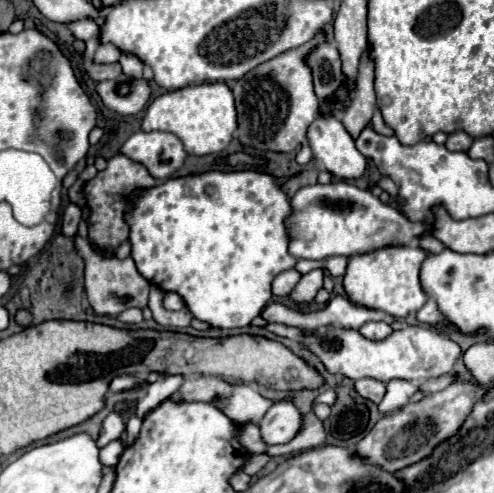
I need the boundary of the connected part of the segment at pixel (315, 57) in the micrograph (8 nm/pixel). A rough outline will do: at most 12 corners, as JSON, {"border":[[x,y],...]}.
{"border":[[320,42],[304,58],[320,100],[340,90],[344,74],[334,44]]}

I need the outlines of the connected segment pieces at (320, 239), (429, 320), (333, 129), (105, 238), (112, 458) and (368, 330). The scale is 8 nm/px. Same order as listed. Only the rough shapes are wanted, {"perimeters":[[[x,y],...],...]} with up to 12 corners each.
{"perimeters":[[[348,182],[300,188],[292,256],[354,256],[430,228]],[[428,300],[418,312],[416,318],[424,324],[444,322],[458,332],[454,324],[448,324],[436,300]],[[320,114],[308,128],[316,160],[358,180],[366,158],[344,124]],[[124,154],[84,184],[88,240],[114,256],[126,196],[156,178]],[[120,440],[100,450],[104,466],[116,466],[122,450]],[[366,322],[360,334],[382,340],[392,334],[386,322]]]}

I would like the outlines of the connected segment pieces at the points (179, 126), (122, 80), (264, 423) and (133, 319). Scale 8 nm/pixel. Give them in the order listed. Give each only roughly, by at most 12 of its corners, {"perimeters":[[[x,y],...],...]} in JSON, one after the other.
{"perimeters":[[[224,82],[152,100],[144,132],[172,132],[186,152],[218,154],[236,126]],[[120,74],[100,82],[106,108],[126,116],[146,106],[148,80]],[[276,402],[260,420],[266,444],[284,444],[302,426],[292,402]],[[128,308],[118,316],[126,324],[144,320],[140,308]]]}

